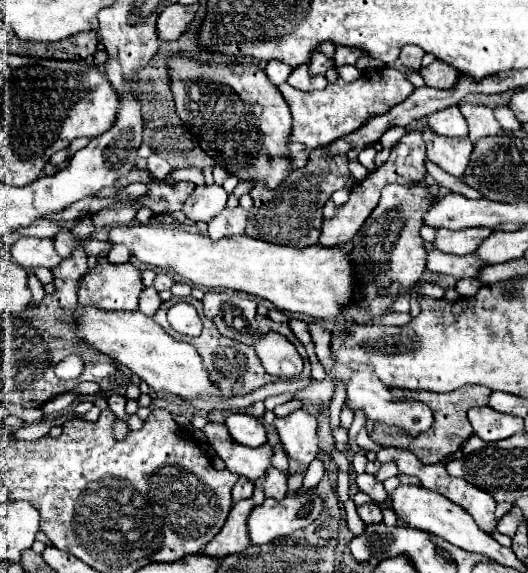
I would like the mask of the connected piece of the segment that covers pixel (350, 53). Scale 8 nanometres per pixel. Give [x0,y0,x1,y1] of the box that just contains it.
[334,46,364,66]

